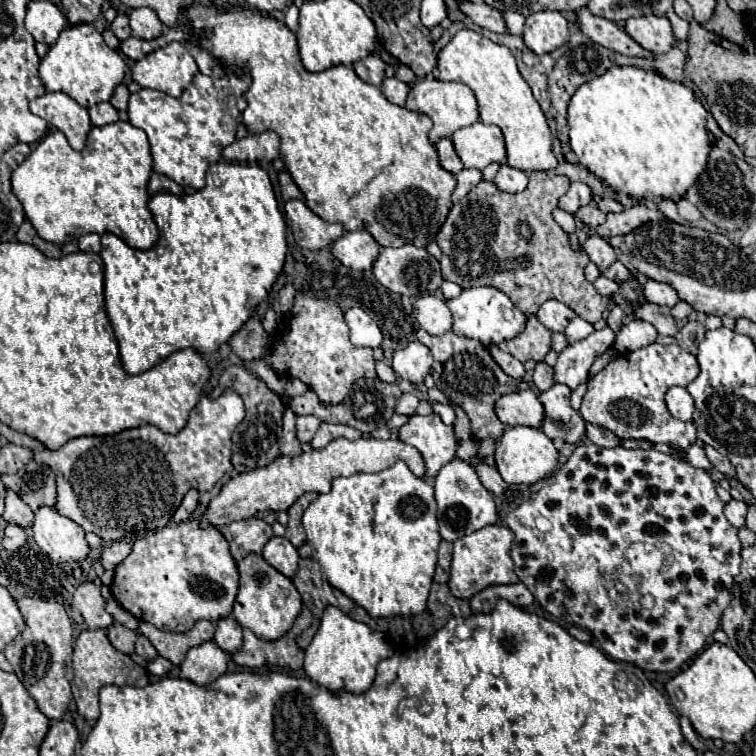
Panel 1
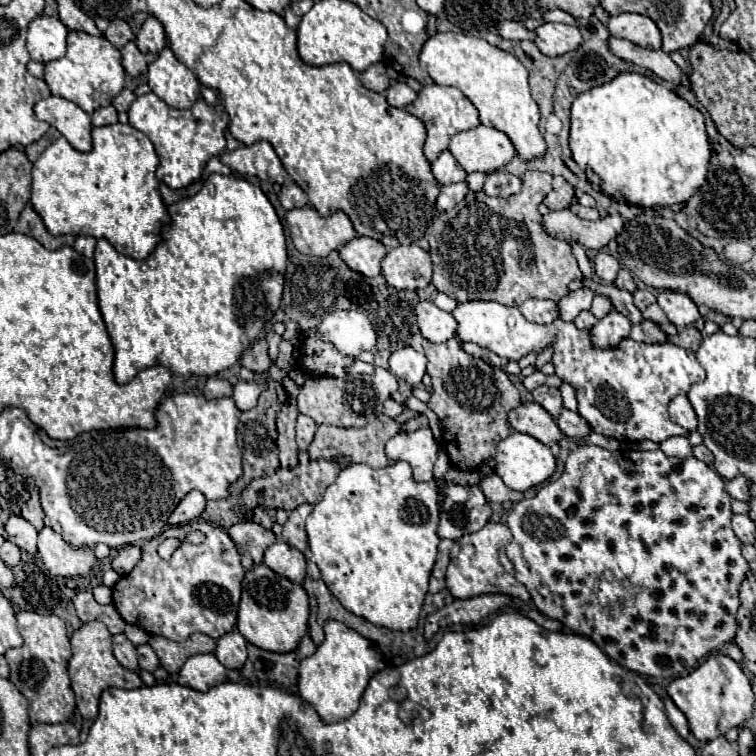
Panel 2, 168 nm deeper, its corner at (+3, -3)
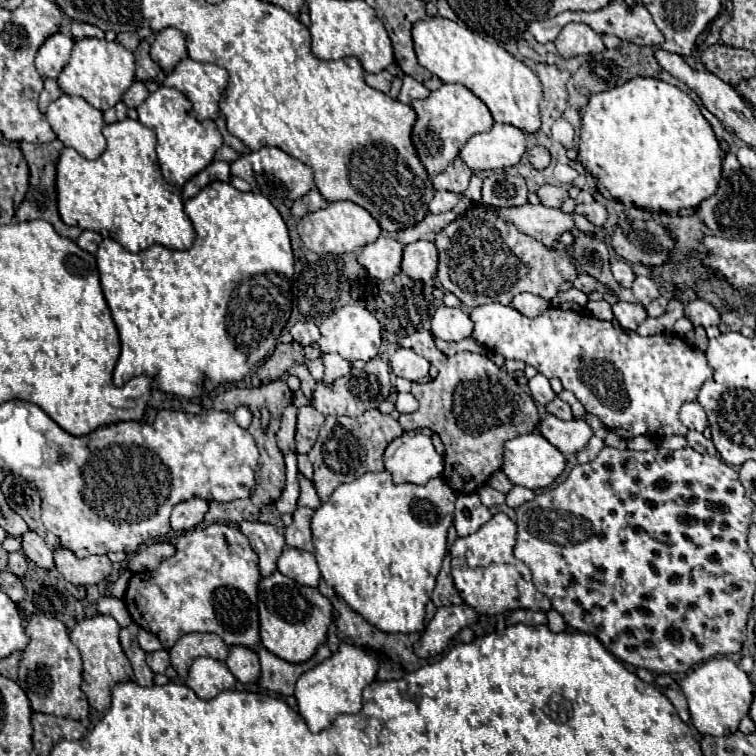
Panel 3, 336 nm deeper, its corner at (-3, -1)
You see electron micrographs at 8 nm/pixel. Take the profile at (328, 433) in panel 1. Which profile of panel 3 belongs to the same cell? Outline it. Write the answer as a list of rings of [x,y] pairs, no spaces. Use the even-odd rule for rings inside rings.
[[[367,410],[361,416],[327,416],[325,426],[319,432],[315,446],[309,452],[309,460],[313,464],[313,486],[321,498],[327,502],[331,492],[345,482],[351,482],[365,472],[381,472],[383,470],[383,452],[391,440],[403,434],[403,428],[389,414],[379,410]]]

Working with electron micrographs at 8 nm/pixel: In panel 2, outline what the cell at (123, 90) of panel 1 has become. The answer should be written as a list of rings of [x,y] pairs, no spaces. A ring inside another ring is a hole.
[[[125,88],[125,90],[121,90],[121,92],[113,98],[113,102],[111,102],[111,104],[113,104],[119,112],[127,112],[133,100],[135,100],[135,94],[133,94],[131,90],[127,90],[127,88]]]

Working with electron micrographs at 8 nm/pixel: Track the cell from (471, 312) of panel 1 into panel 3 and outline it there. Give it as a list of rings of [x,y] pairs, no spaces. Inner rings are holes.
[[[485,304],[475,308],[469,316],[475,324],[473,338],[481,346],[503,354],[507,360],[521,360],[547,378],[559,378],[563,388],[571,390],[589,414],[597,416],[609,430],[625,440],[639,434],[649,438],[665,438],[673,434],[685,436],[687,426],[679,420],[679,408],[685,402],[695,402],[699,388],[713,376],[713,368],[707,364],[705,354],[679,336],[639,336],[637,332],[625,334],[611,322],[593,318],[587,310],[563,310],[551,306],[547,312],[543,312],[543,316],[527,318],[511,306]]]

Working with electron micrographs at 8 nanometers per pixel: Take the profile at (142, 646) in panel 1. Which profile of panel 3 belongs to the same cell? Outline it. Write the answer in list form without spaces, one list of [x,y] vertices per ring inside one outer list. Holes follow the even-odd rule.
[[[157,650],[147,654],[147,664],[155,674],[163,674],[165,668],[169,666],[169,652],[167,650]]]

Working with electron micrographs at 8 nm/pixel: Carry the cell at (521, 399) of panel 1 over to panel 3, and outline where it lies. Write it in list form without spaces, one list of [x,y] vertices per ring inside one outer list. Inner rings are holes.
[[[545,414],[545,418],[539,424],[539,432],[565,456],[585,450],[587,442],[593,436],[593,430],[587,422],[577,422],[577,420],[563,422],[551,414]]]

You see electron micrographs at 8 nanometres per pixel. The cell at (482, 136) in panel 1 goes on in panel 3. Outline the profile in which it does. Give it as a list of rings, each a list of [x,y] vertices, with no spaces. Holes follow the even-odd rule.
[[[495,124],[491,132],[475,134],[459,158],[471,170],[497,170],[519,164],[525,154],[525,134],[511,124]]]

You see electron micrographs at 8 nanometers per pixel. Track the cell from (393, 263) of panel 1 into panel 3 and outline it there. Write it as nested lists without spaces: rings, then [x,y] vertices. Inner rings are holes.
[[[427,240],[407,244],[403,250],[401,270],[413,280],[429,282],[437,272],[437,248],[435,248],[435,244],[427,242]]]

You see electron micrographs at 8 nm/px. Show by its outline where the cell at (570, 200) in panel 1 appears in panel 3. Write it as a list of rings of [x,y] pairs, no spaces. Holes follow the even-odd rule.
[[[545,184],[537,190],[537,196],[541,200],[543,206],[549,206],[549,208],[559,208],[563,204],[565,198],[569,198],[567,194],[567,188],[565,186],[551,186],[551,184]]]

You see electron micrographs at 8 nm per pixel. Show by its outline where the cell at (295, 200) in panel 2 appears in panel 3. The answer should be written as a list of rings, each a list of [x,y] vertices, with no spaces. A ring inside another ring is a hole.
[[[313,188],[307,196],[303,196],[303,198],[299,198],[299,200],[295,200],[295,202],[293,202],[291,212],[293,212],[293,216],[303,218],[305,214],[315,212],[315,210],[319,210],[319,208],[325,208],[327,204],[329,204],[329,202],[321,196],[321,192]]]

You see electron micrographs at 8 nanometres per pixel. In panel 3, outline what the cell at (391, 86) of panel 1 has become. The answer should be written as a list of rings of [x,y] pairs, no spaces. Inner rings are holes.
[[[403,76],[403,88],[401,88],[401,92],[399,92],[399,102],[401,104],[411,104],[413,100],[417,100],[417,98],[427,98],[431,92],[421,84],[421,82],[417,82],[415,78],[411,78],[411,76]]]

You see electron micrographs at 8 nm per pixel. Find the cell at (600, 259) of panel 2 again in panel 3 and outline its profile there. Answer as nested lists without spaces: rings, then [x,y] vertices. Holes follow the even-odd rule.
[[[613,260],[613,262],[611,262],[611,272],[613,272],[615,280],[617,280],[621,286],[631,288],[631,284],[633,284],[633,280],[635,280],[635,274],[633,274],[633,270],[631,270],[631,266],[629,266],[627,262],[623,262],[623,260]]]

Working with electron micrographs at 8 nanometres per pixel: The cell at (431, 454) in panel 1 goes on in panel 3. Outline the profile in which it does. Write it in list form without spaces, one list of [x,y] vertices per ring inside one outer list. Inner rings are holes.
[[[403,434],[395,438],[387,446],[383,462],[395,484],[425,484],[443,472],[443,458],[435,452],[427,434],[415,434],[413,438],[411,434]]]

